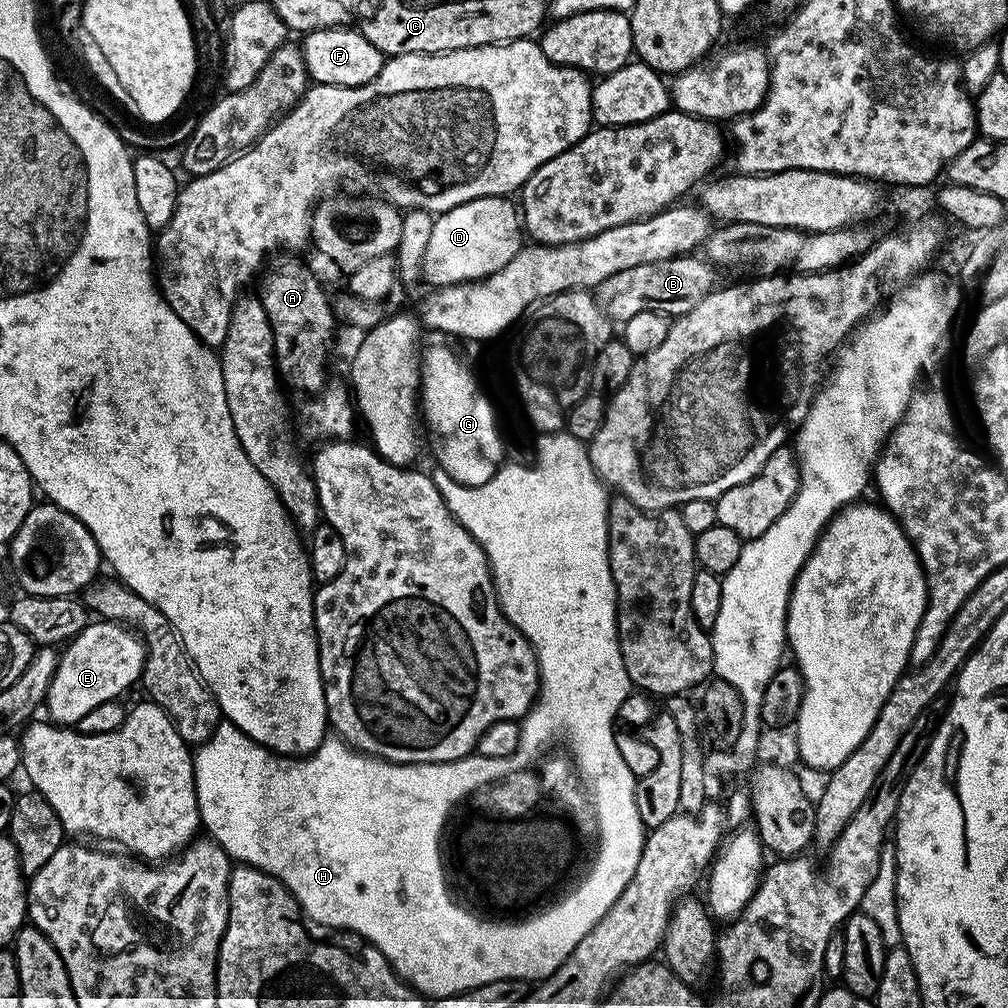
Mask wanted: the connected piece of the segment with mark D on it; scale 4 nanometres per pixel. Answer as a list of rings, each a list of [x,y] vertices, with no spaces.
[[[483,196],[439,213],[423,258],[423,281],[437,288],[481,280],[512,261],[524,246],[524,234],[517,207],[510,201],[509,197]]]

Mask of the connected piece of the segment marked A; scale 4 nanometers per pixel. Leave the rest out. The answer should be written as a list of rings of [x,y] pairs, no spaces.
[[[280,254],[275,257],[276,261],[271,261],[272,269],[270,264],[263,273],[264,285],[258,289],[258,295],[274,330],[276,366],[280,369],[281,377],[287,383],[289,380],[300,392],[323,393],[338,321],[333,301],[330,296],[328,300],[319,278],[296,256],[299,255]]]

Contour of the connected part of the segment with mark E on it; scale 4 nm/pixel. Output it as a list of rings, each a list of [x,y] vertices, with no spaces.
[[[108,618],[101,619],[99,622],[101,624],[96,624],[96,622],[87,624],[73,640],[67,641],[63,649],[65,652],[59,653],[60,661],[48,687],[46,716],[49,721],[61,726],[79,725],[79,720],[86,719],[95,708],[110,703],[115,696],[122,695],[135,680],[137,683],[141,679],[144,671],[144,645],[139,635],[133,634],[125,625]]]

